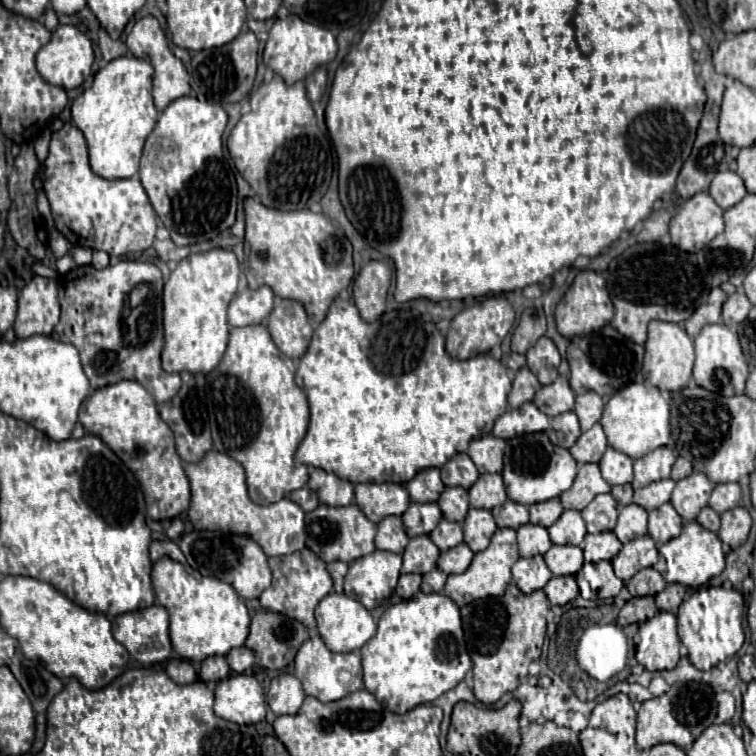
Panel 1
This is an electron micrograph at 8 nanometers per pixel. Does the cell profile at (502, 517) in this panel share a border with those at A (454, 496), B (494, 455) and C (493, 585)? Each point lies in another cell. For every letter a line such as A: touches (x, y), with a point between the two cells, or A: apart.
A: apart
B: apart
C: touches (508, 527)

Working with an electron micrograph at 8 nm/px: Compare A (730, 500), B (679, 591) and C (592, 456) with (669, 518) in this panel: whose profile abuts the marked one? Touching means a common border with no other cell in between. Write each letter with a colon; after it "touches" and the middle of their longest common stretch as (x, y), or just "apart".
A: apart
B: apart
C: apart

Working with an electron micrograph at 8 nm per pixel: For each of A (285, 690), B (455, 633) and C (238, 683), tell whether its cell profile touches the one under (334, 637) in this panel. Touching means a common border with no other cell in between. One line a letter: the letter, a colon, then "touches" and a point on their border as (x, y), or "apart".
A: apart
B: touches (373, 635)
C: apart

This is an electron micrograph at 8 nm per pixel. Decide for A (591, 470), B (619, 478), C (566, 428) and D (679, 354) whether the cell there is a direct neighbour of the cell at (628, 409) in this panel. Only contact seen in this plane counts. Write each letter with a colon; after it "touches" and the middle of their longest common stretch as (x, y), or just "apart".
A: apart
B: touches (621, 452)
C: apart
D: touches (654, 386)

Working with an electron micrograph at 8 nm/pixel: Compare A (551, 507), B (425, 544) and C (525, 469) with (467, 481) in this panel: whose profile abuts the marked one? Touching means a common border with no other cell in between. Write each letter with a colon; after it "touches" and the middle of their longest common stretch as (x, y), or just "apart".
A: apart
B: apart
C: apart

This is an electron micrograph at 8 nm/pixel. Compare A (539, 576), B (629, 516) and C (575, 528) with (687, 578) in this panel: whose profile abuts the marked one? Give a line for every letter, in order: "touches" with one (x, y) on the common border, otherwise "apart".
A: apart
B: apart
C: apart

